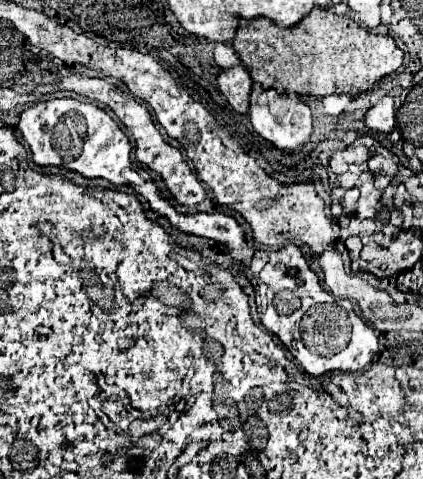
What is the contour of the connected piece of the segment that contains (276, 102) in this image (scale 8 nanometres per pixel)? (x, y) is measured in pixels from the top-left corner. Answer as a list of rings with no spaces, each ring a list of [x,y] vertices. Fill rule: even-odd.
[[[255,88],[251,92],[249,120],[261,138],[269,140],[273,146],[277,146],[285,152],[293,152],[301,144],[309,142],[309,134],[311,134],[311,110],[309,110],[309,106],[303,102],[293,104],[285,94],[277,94],[277,90],[273,90],[273,88],[269,88],[269,90]]]

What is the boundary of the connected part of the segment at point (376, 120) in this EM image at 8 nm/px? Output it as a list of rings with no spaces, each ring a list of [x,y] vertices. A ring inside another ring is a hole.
[[[383,96],[365,114],[365,124],[371,130],[379,130],[379,132],[385,132],[387,134],[387,132],[393,132],[393,128],[395,128],[395,116],[397,116],[395,98],[393,96]]]

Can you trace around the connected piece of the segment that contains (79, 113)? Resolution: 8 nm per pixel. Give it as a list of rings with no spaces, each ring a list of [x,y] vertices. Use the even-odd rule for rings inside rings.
[[[77,98],[35,102],[21,112],[17,128],[33,152],[33,162],[39,166],[63,166],[77,170],[87,178],[107,178],[113,184],[129,184],[129,180],[133,180],[129,170],[131,148],[123,148],[123,144],[131,144],[127,134],[103,108],[91,102]]]

